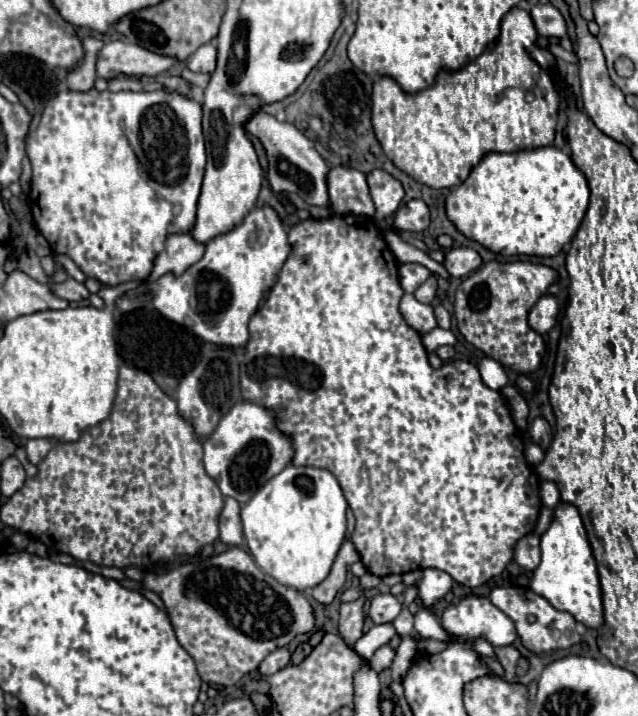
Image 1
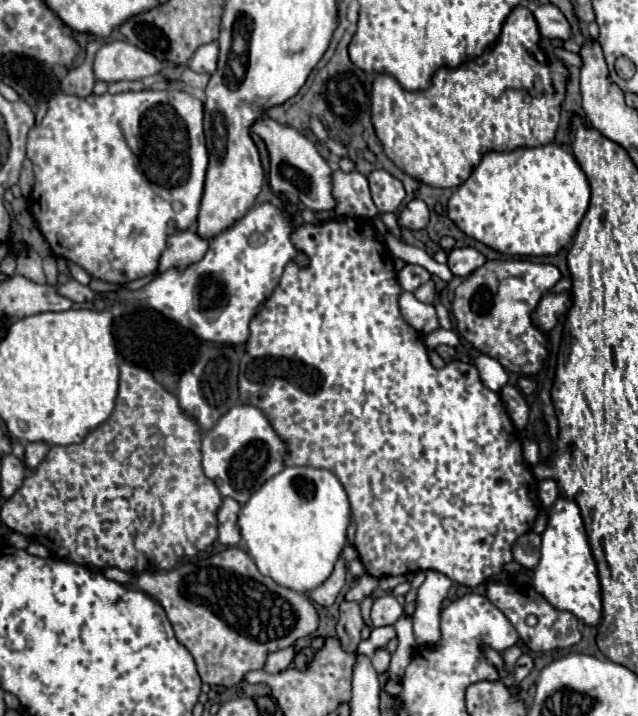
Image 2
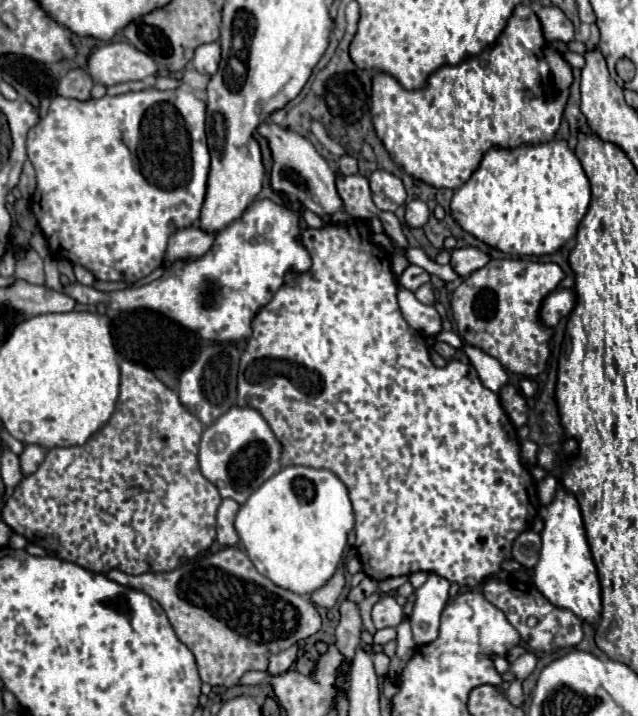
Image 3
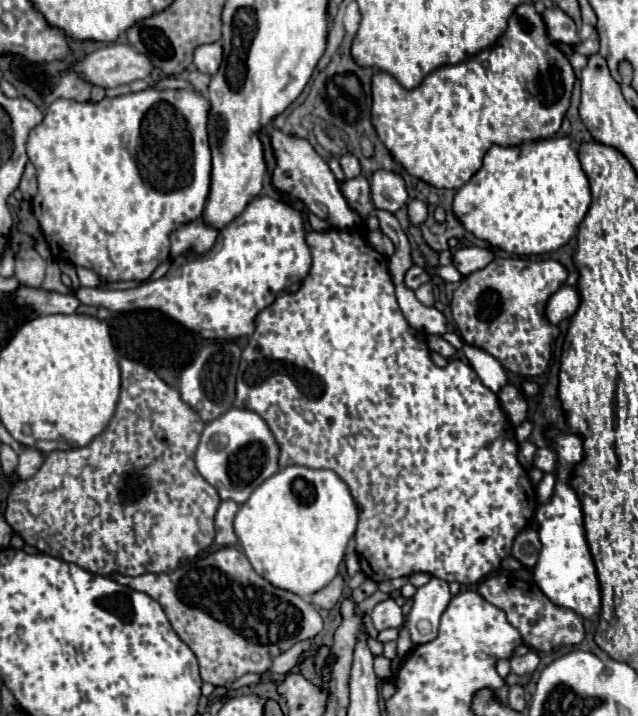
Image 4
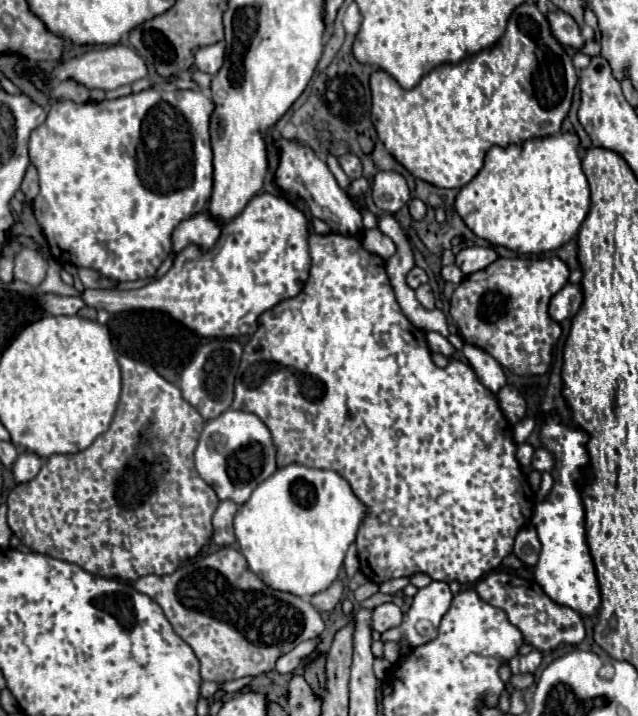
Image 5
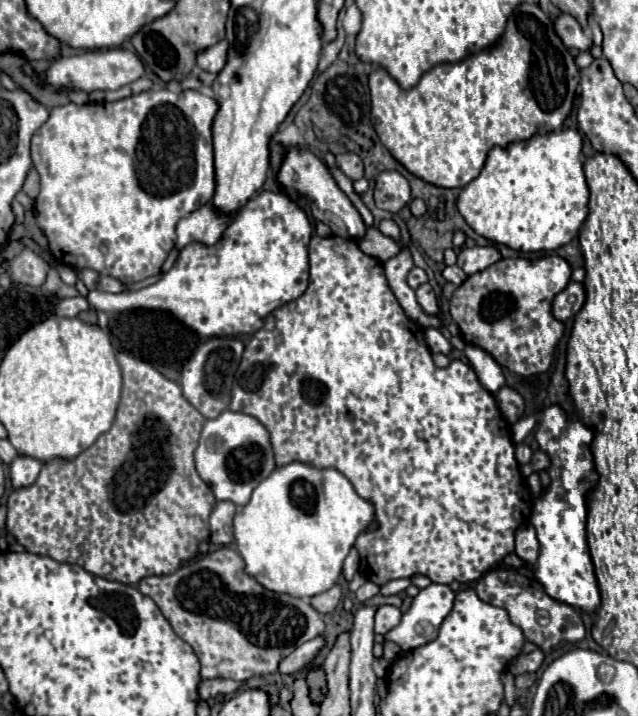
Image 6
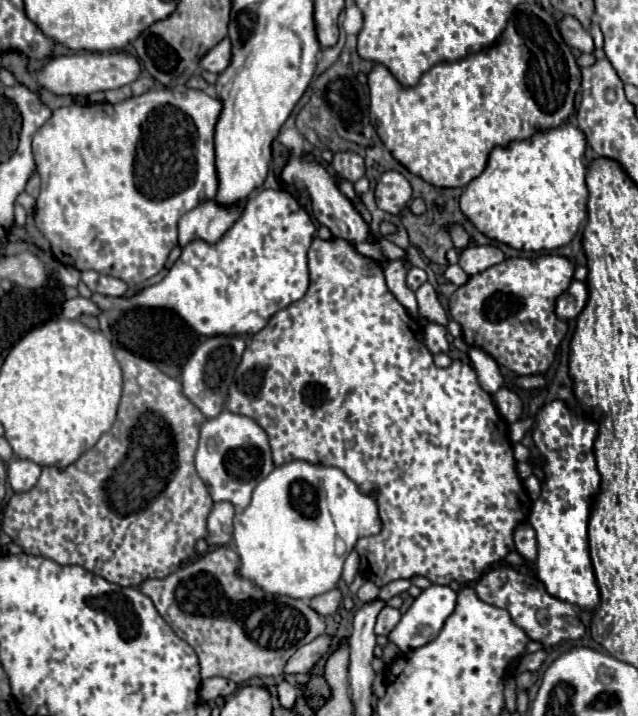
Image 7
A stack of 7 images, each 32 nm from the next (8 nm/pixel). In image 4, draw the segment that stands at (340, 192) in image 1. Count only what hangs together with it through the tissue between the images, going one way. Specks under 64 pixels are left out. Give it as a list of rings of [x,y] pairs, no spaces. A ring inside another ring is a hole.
[[[364,176],[346,180],[342,184],[342,192],[344,192],[348,204],[352,204],[352,210],[356,210],[360,216],[376,214],[372,202],[370,202],[370,184]]]

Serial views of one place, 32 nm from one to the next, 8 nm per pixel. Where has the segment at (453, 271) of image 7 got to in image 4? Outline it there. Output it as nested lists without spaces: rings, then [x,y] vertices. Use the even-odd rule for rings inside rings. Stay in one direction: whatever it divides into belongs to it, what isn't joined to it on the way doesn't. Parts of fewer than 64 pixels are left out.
[[[450,264],[450,266],[440,266],[440,268],[438,268],[438,276],[440,276],[442,280],[446,280],[446,282],[460,282],[460,280],[462,280],[462,274],[458,272],[458,268],[456,268],[454,264]]]

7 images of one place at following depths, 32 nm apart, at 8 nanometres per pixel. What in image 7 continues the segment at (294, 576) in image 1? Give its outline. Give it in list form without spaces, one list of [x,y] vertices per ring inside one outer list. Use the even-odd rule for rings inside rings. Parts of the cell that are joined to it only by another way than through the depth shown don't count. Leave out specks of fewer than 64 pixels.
[[[294,460],[274,468],[252,492],[252,502],[248,508],[236,512],[234,516],[234,546],[238,552],[238,576],[250,580],[262,592],[274,596],[290,596],[298,600],[310,600],[324,592],[336,588],[342,578],[344,556],[336,554],[336,540],[342,540],[350,550],[356,542],[366,536],[374,536],[382,530],[382,520],[378,514],[378,496],[374,492],[364,494],[358,484],[354,484],[340,468],[310,464],[304,460]]]

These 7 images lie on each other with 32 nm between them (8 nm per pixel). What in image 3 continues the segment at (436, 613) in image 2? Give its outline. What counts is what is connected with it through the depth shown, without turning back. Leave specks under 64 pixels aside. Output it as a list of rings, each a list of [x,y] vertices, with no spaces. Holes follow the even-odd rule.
[[[428,574],[428,580],[424,586],[416,590],[416,602],[414,610],[410,614],[410,626],[412,626],[412,636],[418,646],[430,644],[438,636],[438,626],[440,626],[440,614],[448,604],[448,588],[450,582]]]

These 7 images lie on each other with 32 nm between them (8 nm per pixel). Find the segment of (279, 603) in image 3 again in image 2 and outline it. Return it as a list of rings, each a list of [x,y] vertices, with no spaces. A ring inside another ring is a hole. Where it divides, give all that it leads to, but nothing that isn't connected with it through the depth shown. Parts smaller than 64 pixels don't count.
[[[242,548],[194,558],[168,572],[132,576],[120,568],[108,568],[102,574],[138,588],[162,604],[178,642],[194,656],[202,682],[210,686],[238,684],[246,672],[262,670],[268,654],[290,648],[296,640],[318,630],[318,612],[312,602],[260,574]]]

